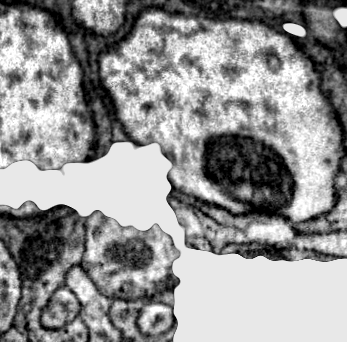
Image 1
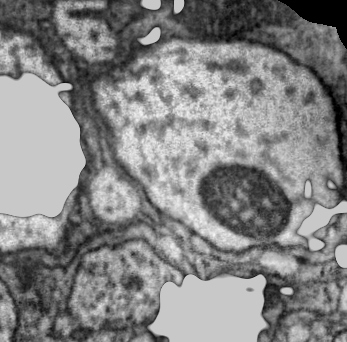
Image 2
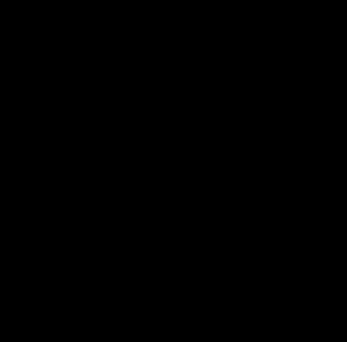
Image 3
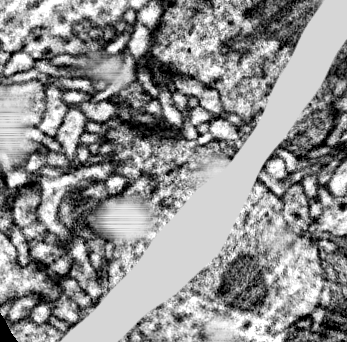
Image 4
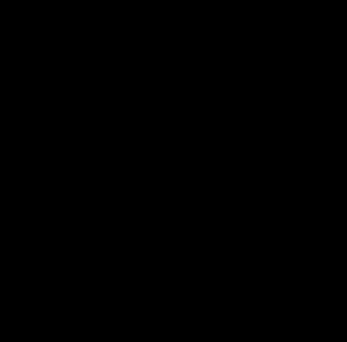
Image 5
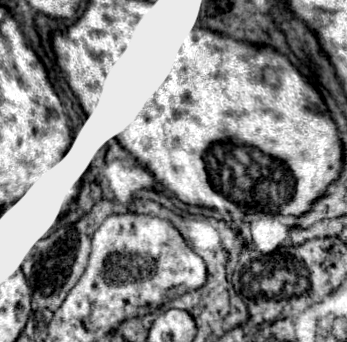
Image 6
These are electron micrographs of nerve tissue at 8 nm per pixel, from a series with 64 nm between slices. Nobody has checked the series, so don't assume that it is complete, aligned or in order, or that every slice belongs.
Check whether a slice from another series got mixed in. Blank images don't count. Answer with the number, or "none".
4

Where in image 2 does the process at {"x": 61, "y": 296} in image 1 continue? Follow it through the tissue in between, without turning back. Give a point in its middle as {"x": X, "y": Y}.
{"x": 116, "y": 288}

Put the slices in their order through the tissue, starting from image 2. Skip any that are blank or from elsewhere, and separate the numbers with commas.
2, 1, 6

